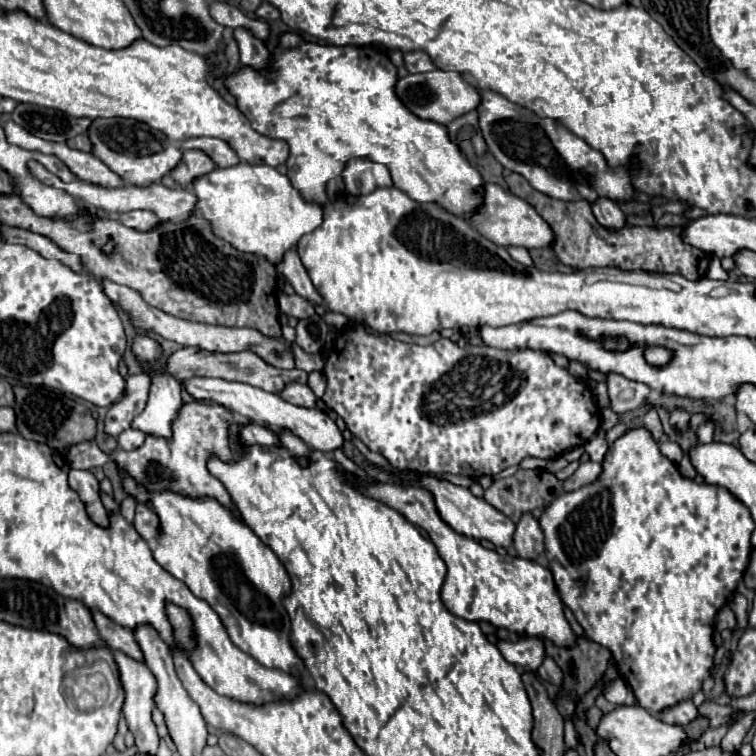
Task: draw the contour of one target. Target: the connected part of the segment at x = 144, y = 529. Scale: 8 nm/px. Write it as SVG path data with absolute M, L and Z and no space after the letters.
M137 503L135 507L135 529L143 539L159 537L159 517L147 505Z

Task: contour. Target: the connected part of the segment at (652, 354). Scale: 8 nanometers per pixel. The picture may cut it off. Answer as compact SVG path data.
M647 347L645 359L649 359L649 363L653 363L655 367L663 367L665 361L671 359L671 351L665 351L663 347Z

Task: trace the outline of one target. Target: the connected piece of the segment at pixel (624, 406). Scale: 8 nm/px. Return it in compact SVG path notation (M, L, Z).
M607 375L607 385L609 403L615 413L625 413L641 407L649 395L649 387L645 387L645 383L625 379L623 375Z

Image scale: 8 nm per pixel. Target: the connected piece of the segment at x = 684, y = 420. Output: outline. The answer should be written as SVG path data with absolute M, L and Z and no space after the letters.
M673 409L671 411L671 425L675 425L677 429L687 429L689 427L689 419L691 415L685 409Z

